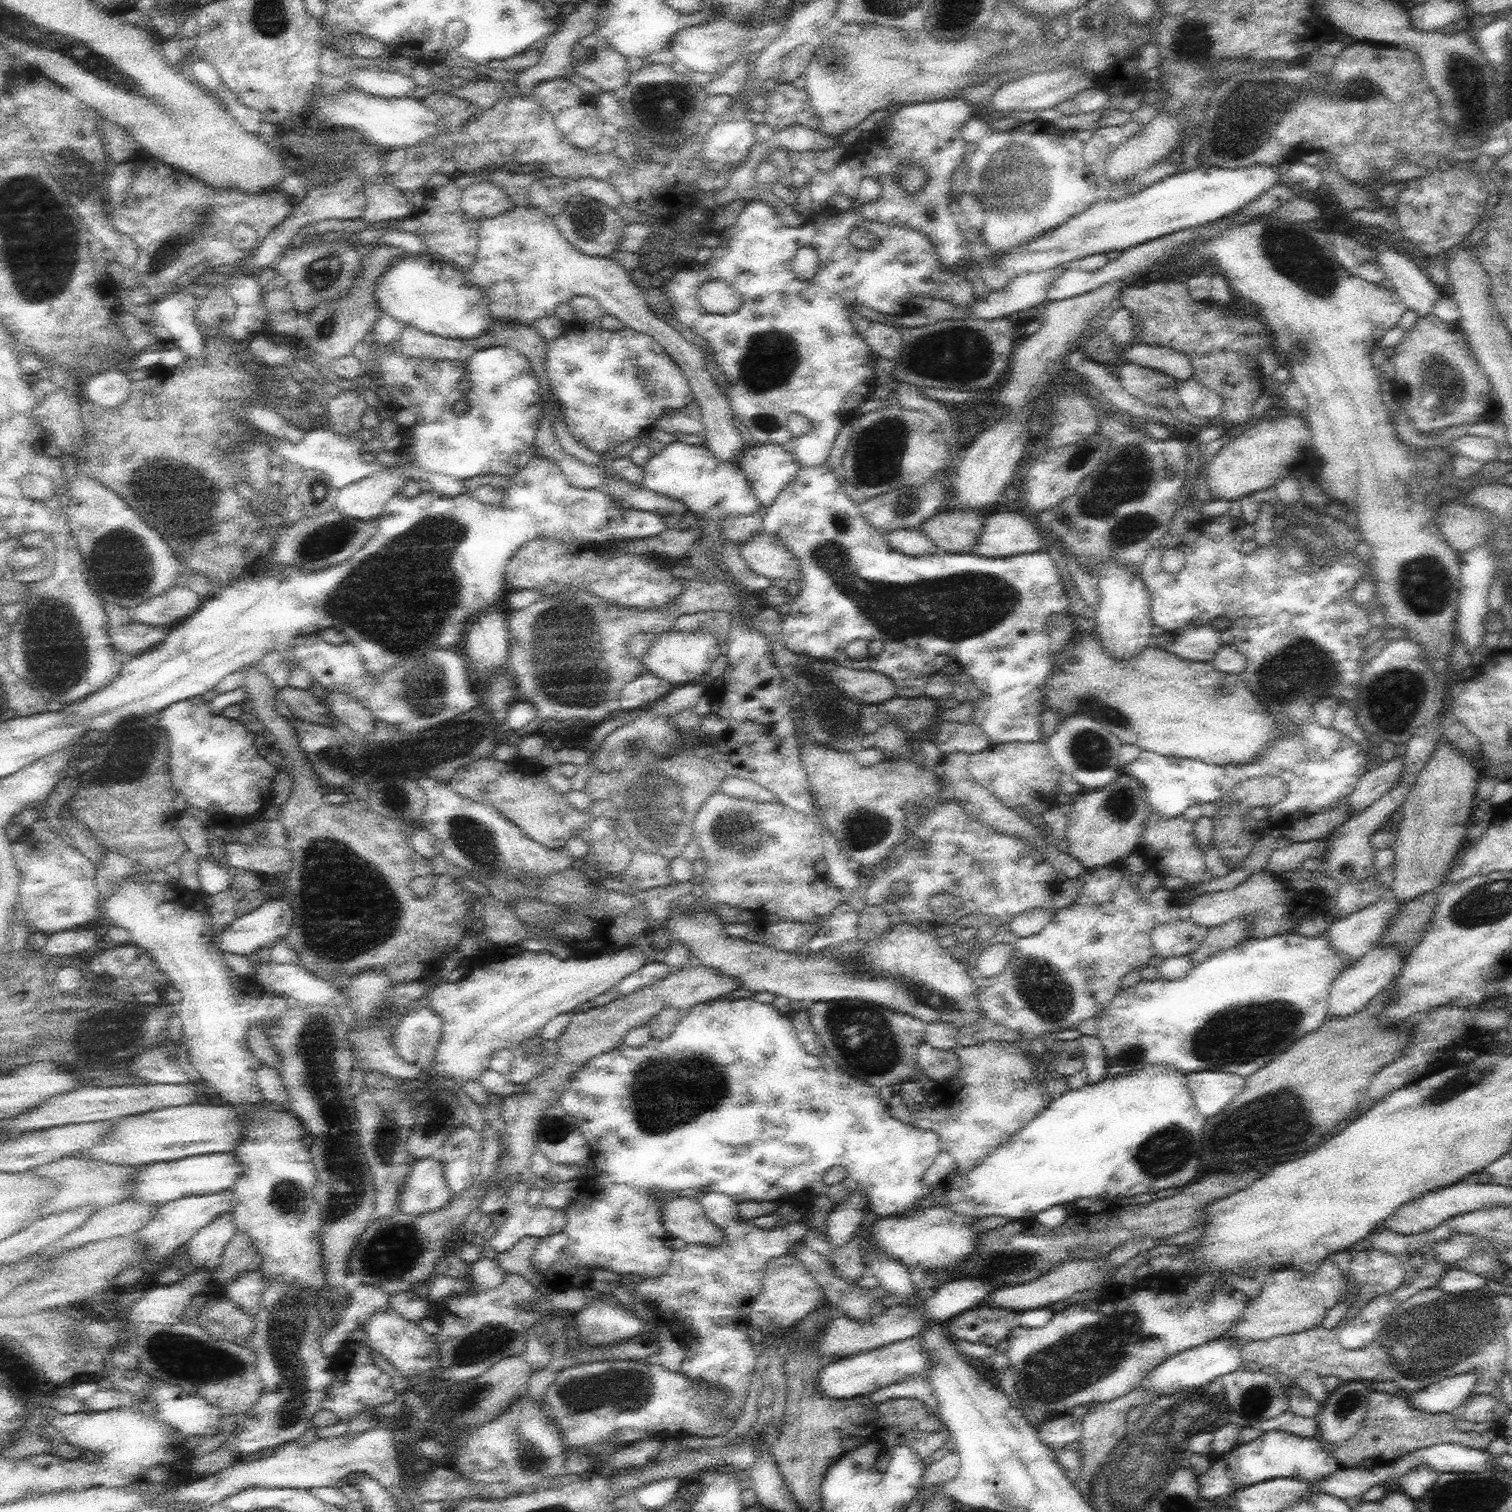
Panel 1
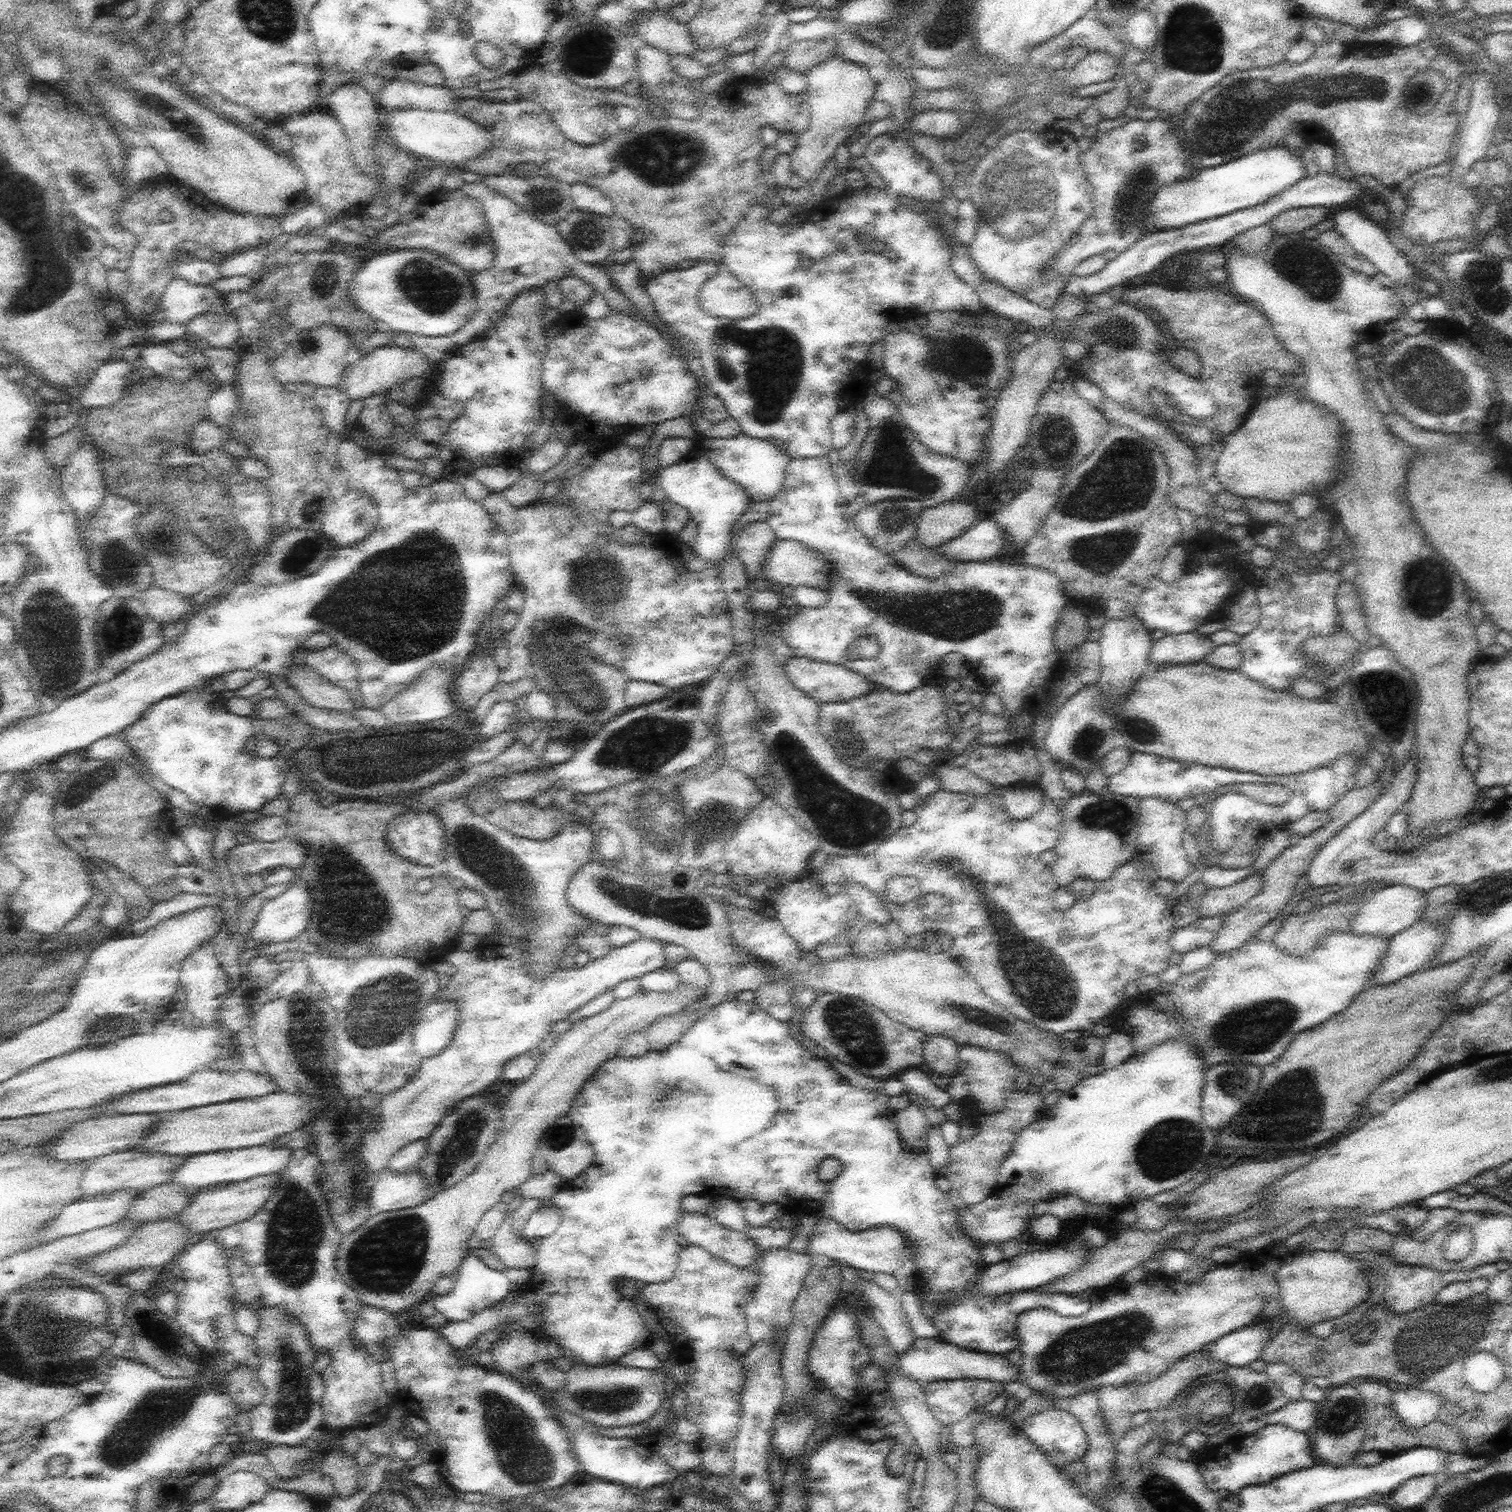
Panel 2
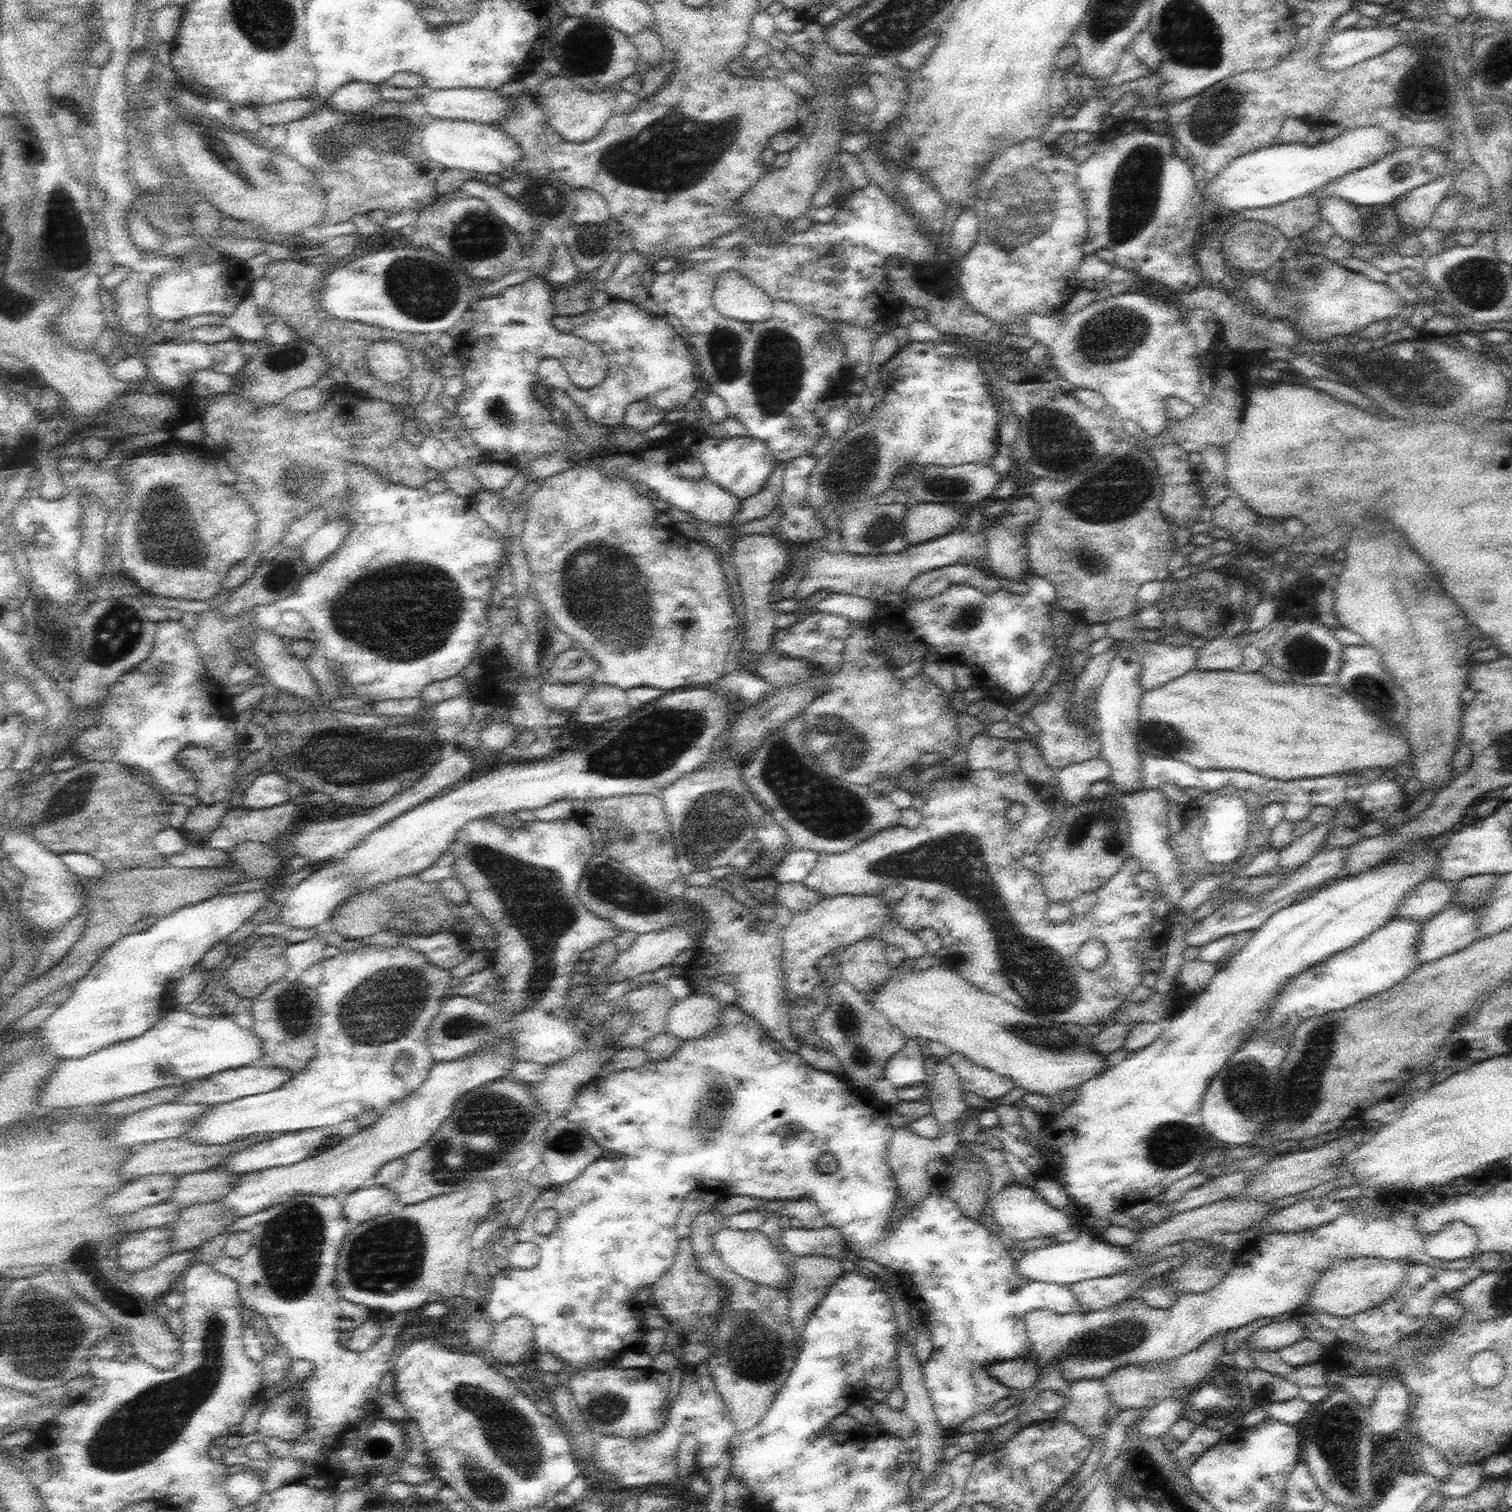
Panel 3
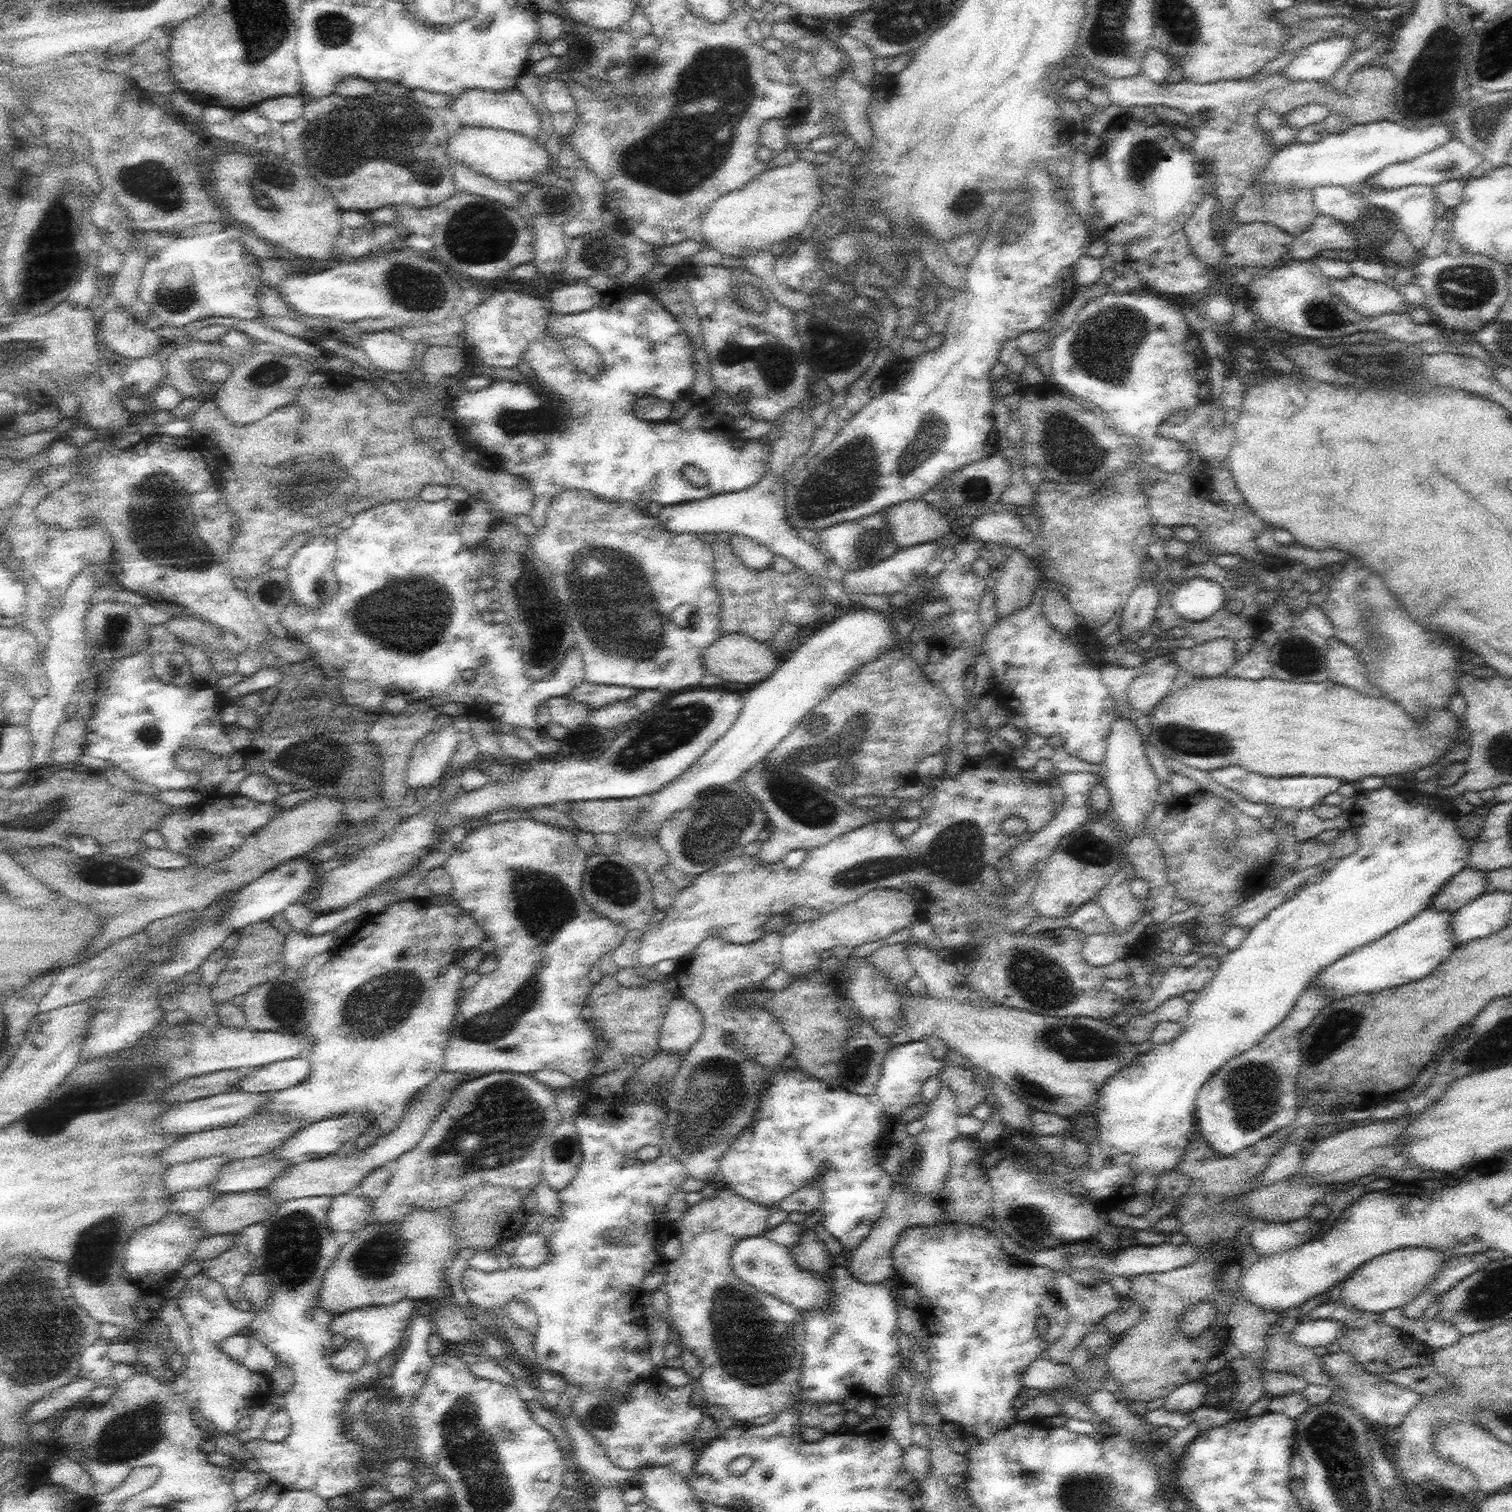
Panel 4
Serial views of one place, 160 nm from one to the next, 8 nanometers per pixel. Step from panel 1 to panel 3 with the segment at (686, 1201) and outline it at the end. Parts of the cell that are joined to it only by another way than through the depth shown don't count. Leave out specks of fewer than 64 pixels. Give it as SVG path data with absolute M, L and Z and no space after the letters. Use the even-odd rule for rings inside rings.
M722 1227L712 1235L715 1249L719 1252L723 1261L730 1270L736 1274L770 1288L791 1288L793 1284L793 1272L781 1259L779 1250L775 1248L771 1240L761 1229L736 1230Z

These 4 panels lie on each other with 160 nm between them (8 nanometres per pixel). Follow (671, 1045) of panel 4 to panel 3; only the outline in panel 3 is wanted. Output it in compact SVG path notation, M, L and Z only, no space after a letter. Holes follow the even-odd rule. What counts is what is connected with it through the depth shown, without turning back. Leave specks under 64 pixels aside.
M708 994L677 1003L670 1010L665 1032L677 1036L683 1042L702 1038L717 1026L721 1009L722 1004L718 998Z

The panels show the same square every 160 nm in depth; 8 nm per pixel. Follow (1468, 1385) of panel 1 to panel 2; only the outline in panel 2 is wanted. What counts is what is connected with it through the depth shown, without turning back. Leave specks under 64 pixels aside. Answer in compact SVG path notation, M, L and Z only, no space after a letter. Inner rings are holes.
M1480 1351L1464 1362L1465 1381L1478 1393L1488 1393L1501 1385L1502 1366L1500 1360L1488 1351ZM1409 1387L1406 1390L1397 1390L1392 1393L1392 1409L1396 1411L1396 1419L1410 1431L1418 1431L1426 1424L1438 1418L1442 1410L1443 1398L1435 1392L1426 1392L1422 1388Z

